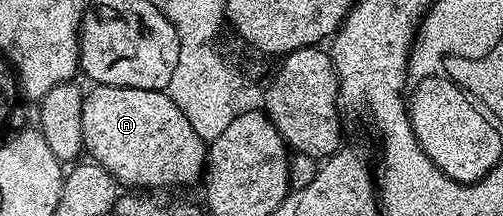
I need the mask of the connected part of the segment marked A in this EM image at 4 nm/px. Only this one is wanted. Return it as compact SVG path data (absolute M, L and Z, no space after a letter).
M104 85L90 88L82 101L82 147L93 163L112 174L119 185L130 190L182 190L185 184L203 179L207 141L189 125L188 118L165 91L117 88Z

